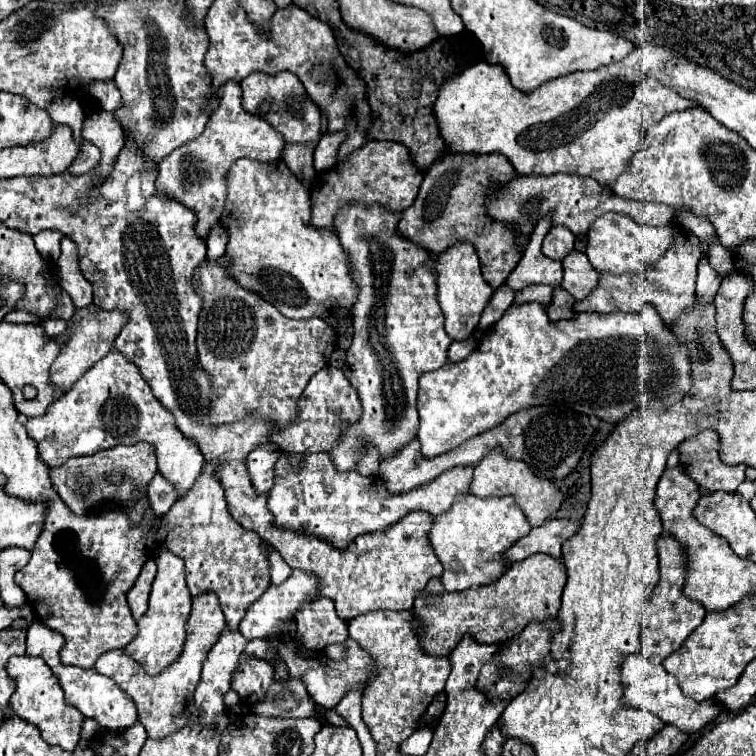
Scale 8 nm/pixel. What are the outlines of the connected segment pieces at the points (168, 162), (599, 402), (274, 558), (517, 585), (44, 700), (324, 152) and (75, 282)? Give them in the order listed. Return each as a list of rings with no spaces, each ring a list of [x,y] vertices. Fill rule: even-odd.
[[[236,81],[224,83],[224,87],[218,89],[218,99],[220,105],[208,119],[204,133],[184,147],[172,151],[172,155],[168,155],[164,163],[158,165],[160,171],[156,177],[158,193],[176,199],[196,215],[194,229],[202,241],[208,239],[210,229],[220,221],[226,199],[224,173],[228,167],[240,157],[250,157],[256,161],[280,161],[286,145],[284,137],[278,135],[268,121],[244,111],[242,91]]]
[[[540,303],[512,305],[502,319],[490,327],[490,331],[484,331],[478,347],[464,361],[448,361],[440,369],[428,371],[420,377],[416,405],[420,413],[418,441],[422,445],[422,455],[426,459],[434,459],[500,425],[508,415],[532,405],[562,403],[580,413],[618,423],[630,411],[654,397],[660,397],[666,405],[672,405],[688,389],[690,365],[686,349],[676,343],[676,337],[652,305],[644,305],[642,313],[578,313],[568,321],[550,321]]]
[[[264,541],[264,547],[266,547],[266,555],[268,555],[268,561],[270,561],[270,579],[272,583],[282,583],[288,575],[290,575],[290,565],[282,559],[282,555],[270,545]]]
[[[532,555],[524,561],[512,563],[506,571],[492,583],[456,591],[456,593],[426,593],[420,591],[416,603],[412,607],[414,619],[420,623],[418,641],[424,653],[434,657],[448,657],[464,635],[470,635],[478,643],[500,643],[502,639],[510,639],[522,631],[530,621],[544,621],[548,617],[558,615],[562,591],[566,583],[564,563],[552,559],[548,555]],[[516,619],[518,627],[512,631],[504,629],[504,621]]]
[[[30,655],[12,657],[6,665],[6,671],[16,681],[16,691],[10,699],[12,711],[26,723],[36,725],[46,743],[60,745],[64,751],[74,751],[76,745],[80,743],[80,727],[82,727],[84,715],[78,709],[68,707],[64,703],[64,693],[58,685],[58,679],[50,671],[50,667],[44,663],[44,659],[30,657]]]
[[[334,133],[334,135],[322,135],[316,151],[314,151],[314,169],[320,171],[328,171],[334,163],[336,163],[336,153],[340,143],[344,141],[342,133]]]
[[[64,235],[60,241],[62,255],[58,259],[58,281],[60,287],[70,295],[74,307],[86,307],[92,303],[92,285],[78,271],[78,247],[76,243]]]

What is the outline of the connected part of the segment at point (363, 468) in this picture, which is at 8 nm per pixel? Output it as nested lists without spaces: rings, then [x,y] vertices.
[[[364,447],[364,455],[360,458],[356,471],[366,477],[375,476],[380,465],[379,453],[375,447]]]

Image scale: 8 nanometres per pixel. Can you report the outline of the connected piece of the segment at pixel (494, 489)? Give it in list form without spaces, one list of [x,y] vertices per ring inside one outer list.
[[[502,447],[492,449],[478,465],[474,465],[474,477],[470,483],[470,491],[480,497],[514,495],[518,507],[524,511],[524,515],[532,527],[542,525],[562,505],[562,493],[556,489],[556,485],[552,481],[542,481],[522,461],[508,459],[508,455],[504,455]]]

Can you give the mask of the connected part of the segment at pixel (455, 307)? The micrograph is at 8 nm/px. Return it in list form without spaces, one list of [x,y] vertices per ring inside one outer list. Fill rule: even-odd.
[[[460,241],[448,247],[444,253],[438,255],[436,265],[436,283],[438,283],[438,301],[446,317],[446,333],[452,339],[468,339],[470,333],[476,329],[480,313],[488,305],[494,289],[484,281],[480,259],[472,243]]]

